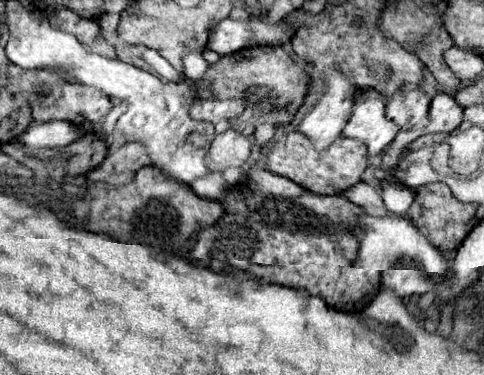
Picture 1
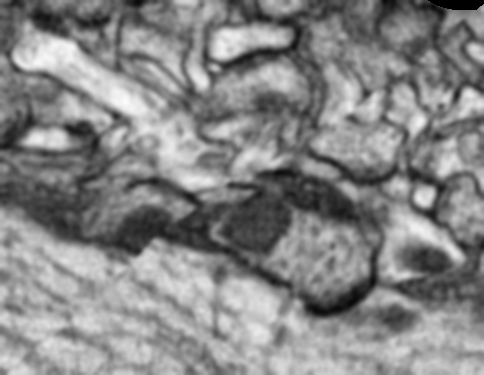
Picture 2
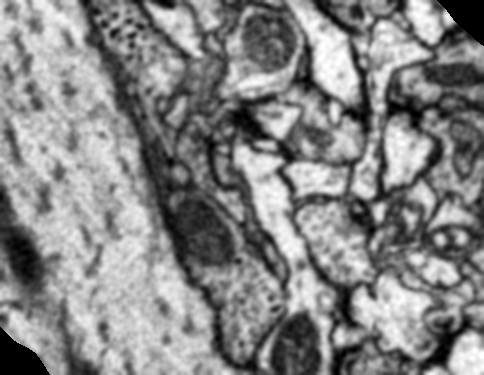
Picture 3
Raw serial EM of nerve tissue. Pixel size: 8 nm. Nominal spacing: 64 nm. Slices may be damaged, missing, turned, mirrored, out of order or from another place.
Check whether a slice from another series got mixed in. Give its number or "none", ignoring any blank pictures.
none

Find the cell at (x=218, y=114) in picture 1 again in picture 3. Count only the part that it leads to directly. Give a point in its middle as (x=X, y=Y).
(x=272, y=119)

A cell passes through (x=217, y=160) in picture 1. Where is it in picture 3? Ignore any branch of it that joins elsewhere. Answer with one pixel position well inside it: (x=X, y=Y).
(x=305, y=179)

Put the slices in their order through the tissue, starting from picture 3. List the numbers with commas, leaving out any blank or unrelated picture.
3, 2, 1

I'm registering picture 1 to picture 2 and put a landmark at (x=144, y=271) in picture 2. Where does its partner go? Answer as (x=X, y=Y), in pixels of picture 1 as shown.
(x=159, y=294)

